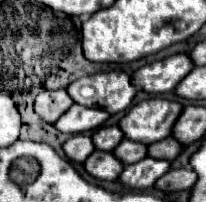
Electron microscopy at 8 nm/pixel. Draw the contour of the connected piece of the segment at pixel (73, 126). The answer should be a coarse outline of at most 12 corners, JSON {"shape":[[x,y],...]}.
{"shape":[[74,104],[54,126],[66,134],[100,128],[106,110]]}

